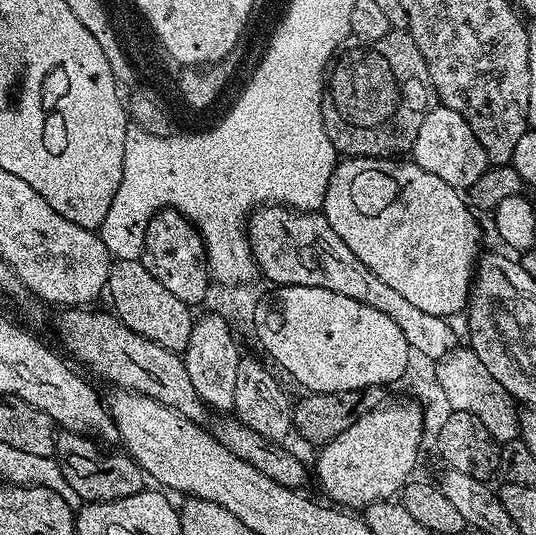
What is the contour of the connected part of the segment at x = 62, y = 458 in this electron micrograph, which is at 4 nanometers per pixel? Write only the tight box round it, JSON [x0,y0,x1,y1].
[54,431,146,504]

